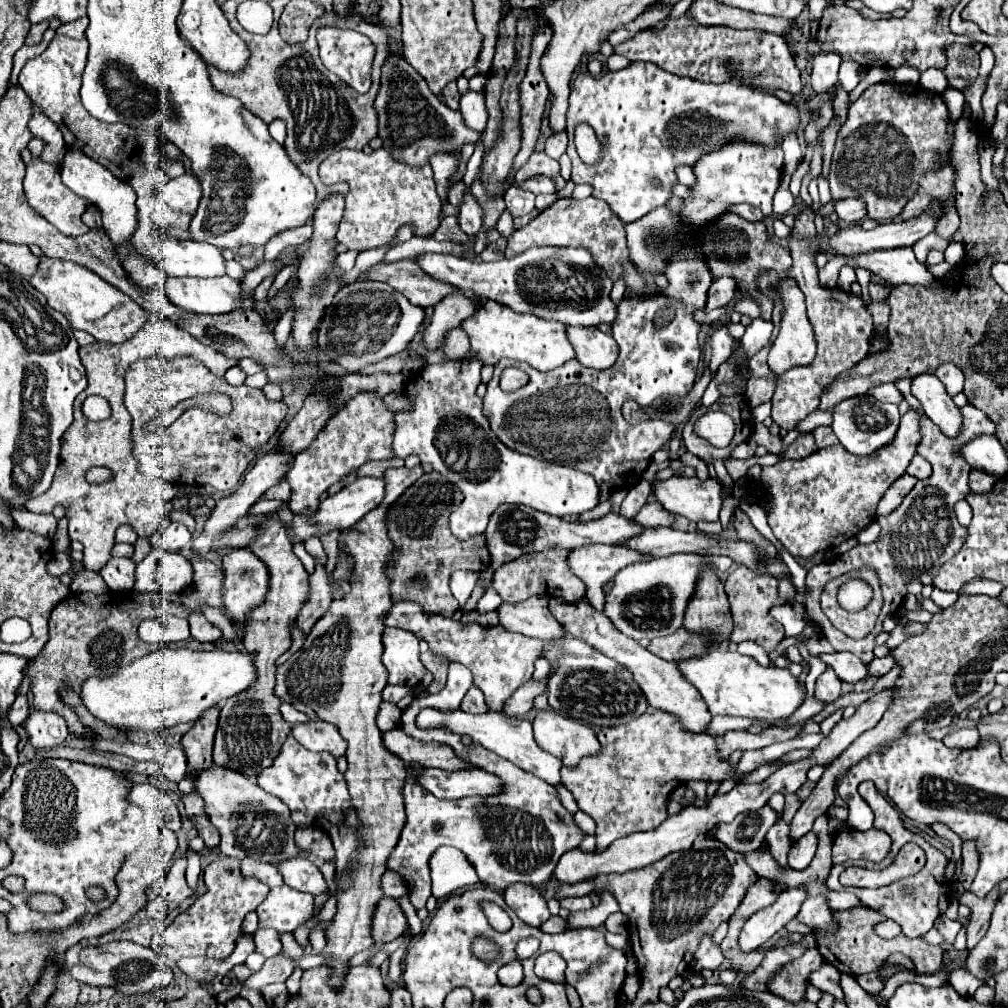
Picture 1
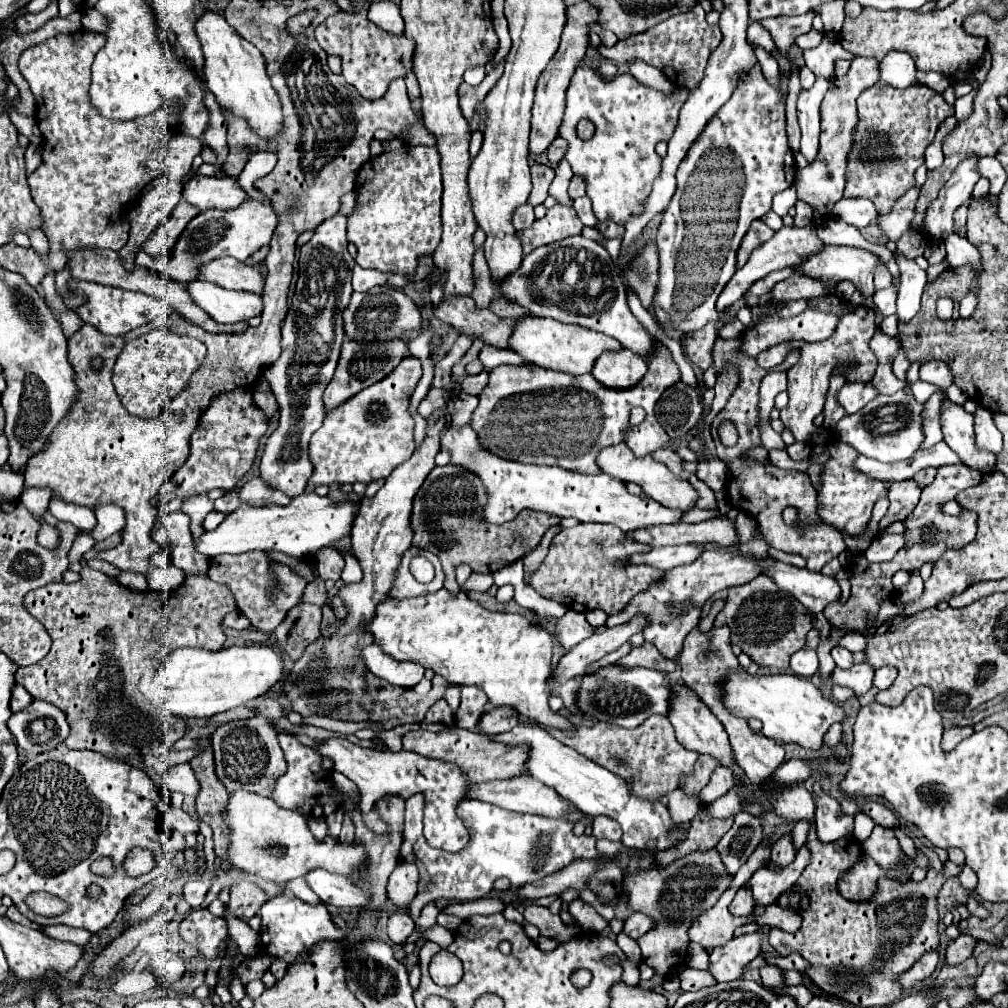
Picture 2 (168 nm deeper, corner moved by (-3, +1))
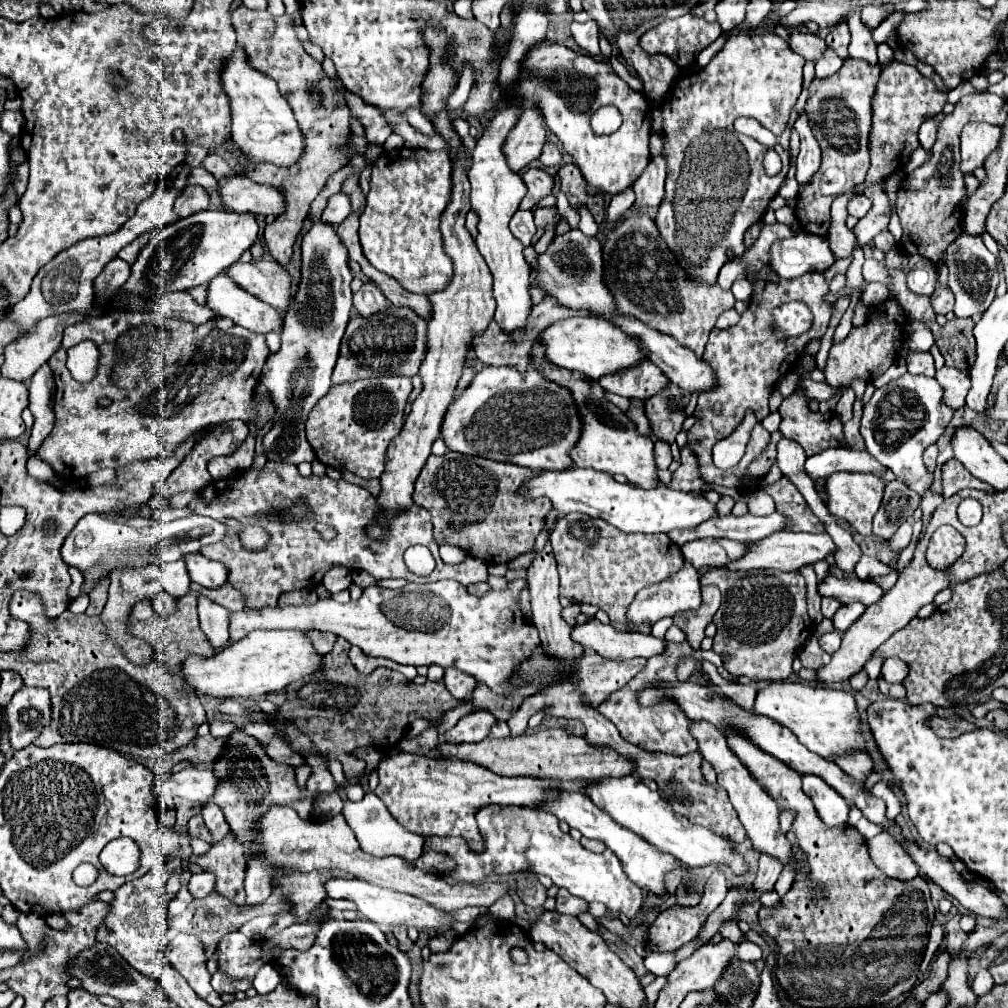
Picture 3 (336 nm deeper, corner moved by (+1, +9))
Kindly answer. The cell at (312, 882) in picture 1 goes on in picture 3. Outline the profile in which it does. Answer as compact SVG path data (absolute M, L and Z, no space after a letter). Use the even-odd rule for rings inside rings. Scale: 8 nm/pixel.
M330 879L326 883L326 893L330 899L350 899L358 905L358 911L370 919L372 923L378 923L383 932L392 932L393 927L416 927L419 931L419 939L416 942L423 948L428 940L441 933L447 925L452 925L456 921L464 921L464 923L474 923L478 919L478 915L484 913L482 907L464 907L458 911L442 911L436 909L434 905L408 895L408 893L400 893L400 891L392 891L392 889L382 889L378 885L366 883L366 881L358 881L358 879Z

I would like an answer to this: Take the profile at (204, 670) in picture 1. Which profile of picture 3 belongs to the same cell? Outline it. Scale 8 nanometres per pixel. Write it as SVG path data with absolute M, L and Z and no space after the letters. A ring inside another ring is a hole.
M252 631L210 659L190 657L182 665L182 675L184 685L202 695L218 699L256 699L266 693L278 693L300 677L318 673L322 669L322 655L312 647L308 635L300 631Z

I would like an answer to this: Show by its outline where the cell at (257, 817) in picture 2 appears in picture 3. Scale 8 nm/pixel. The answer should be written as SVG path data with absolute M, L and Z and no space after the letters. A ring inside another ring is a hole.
M270 807L264 819L258 823L258 843L262 845L262 853L248 855L248 867L246 867L246 905L256 907L262 905L270 893L274 871L312 871L312 869L342 869L350 873L356 879L368 881L378 887L404 891L414 897L426 899L428 903L434 903L434 907L442 907L444 911L462 909L468 905L476 907L490 907L498 897L508 893L506 885L502 883L452 883L444 877L438 877L434 873L424 873L414 865L406 865L404 859L398 857L386 857L386 859L374 859L372 855L366 855L356 839L350 827L346 827L346 821L342 815L332 817L324 823L304 821L296 815L290 807Z

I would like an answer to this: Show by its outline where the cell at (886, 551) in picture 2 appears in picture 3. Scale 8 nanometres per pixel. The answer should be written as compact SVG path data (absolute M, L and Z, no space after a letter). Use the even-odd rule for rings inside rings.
M902 523L902 527L896 531L894 539L890 539L890 547L894 551L900 551L910 543L910 539L912 539L912 523Z

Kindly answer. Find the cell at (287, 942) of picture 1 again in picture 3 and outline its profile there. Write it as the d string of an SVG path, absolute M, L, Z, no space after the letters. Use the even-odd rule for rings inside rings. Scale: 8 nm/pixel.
M266 963L266 965L256 973L254 989L256 989L258 993L270 993L270 991L274 991L280 983L282 983L280 971L278 971L274 965Z

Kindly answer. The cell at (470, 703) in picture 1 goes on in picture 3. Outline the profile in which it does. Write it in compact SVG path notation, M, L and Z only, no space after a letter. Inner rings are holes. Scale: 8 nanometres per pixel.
M450 667L450 669L444 671L444 685L446 685L446 689L448 689L454 697L462 699L468 691L472 691L472 689L476 687L476 681L474 681L470 675L466 675L466 673Z

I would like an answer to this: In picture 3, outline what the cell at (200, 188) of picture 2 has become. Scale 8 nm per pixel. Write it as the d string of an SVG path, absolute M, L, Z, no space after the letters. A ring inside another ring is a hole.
M230 177L218 181L218 193L222 203L236 213L278 217L286 211L286 201L278 189L254 183L248 177Z

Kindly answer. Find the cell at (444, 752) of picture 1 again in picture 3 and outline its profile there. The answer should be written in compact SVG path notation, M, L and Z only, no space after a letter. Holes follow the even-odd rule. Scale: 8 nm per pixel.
M542 729L506 739L486 737L480 743L440 743L438 751L442 751L446 757L474 761L500 775L534 775L546 779L604 779L634 775L634 765L628 757L622 757L610 747L590 745L584 737L574 737L564 729Z

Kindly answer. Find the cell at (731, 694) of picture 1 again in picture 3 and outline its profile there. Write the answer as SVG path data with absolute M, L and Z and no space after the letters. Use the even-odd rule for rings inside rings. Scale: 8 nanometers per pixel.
M770 683L764 687L754 703L754 711L766 715L784 727L788 727L798 741L812 753L832 759L838 755L866 751L866 743L860 731L860 713L852 693L836 691L828 687L812 687L810 683Z

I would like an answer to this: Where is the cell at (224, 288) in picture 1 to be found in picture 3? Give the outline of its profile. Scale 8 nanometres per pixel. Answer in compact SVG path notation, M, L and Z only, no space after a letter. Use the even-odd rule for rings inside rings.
M226 271L210 281L208 305L218 311L220 317L228 317L236 325L258 335L282 329L282 315L268 303L262 303L238 287Z

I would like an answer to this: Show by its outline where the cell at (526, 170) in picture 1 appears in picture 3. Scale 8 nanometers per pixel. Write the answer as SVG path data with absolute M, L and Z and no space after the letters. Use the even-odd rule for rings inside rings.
M532 167L532 169L526 169L522 173L522 181L526 183L528 187L528 193L522 201L520 207L524 209L530 209L530 207L536 207L536 203L544 197L548 197L552 193L552 187L554 187L554 179L552 175L548 175L544 169L538 169L538 167Z

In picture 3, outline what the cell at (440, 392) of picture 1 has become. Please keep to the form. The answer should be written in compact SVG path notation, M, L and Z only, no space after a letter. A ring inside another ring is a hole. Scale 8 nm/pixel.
M566 469L566 471L542 471L530 479L520 491L526 497L548 497L562 515L580 511L592 517L600 517L624 533L670 533L674 529L692 529L700 523L718 517L716 505L704 495L670 491L660 485L654 489L642 489L630 483L616 483L612 475L590 469Z

